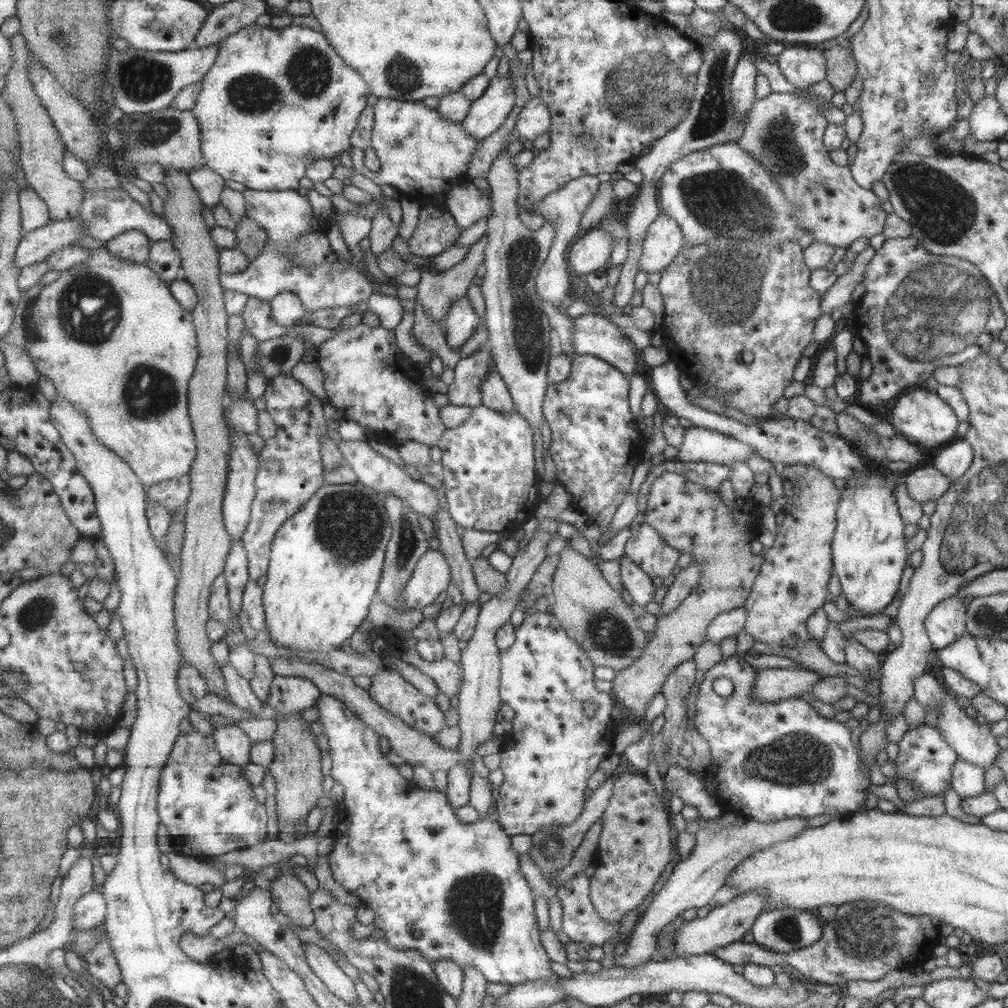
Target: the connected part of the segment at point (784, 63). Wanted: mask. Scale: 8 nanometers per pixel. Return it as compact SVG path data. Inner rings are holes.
M787 46L777 55L776 64L795 88L809 88L826 75L826 60L818 49Z

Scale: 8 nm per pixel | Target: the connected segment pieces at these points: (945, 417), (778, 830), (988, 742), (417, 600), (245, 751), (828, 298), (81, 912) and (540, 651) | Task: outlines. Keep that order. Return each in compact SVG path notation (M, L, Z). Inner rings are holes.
M924 387L912 388L900 395L891 410L891 426L897 433L903 434L905 438L913 439L915 444L923 448L940 449L948 443L956 440L958 421L949 406L945 405L934 392Z
M794 816L791 819L764 823L752 819L741 821L740 826L719 826L716 819L706 820L706 826L695 833L695 845L685 860L676 859L658 885L652 899L640 910L639 917L625 941L626 950L619 957L613 956L614 966L623 968L642 966L656 952L657 935L671 920L687 908L701 908L709 903L714 893L722 888L728 873L741 860L761 848L790 840L795 833L807 828L806 819Z
M925 670L915 678L913 697L925 710L933 708L937 711L939 718L937 718L934 727L939 731L939 735L945 739L945 742L955 750L959 759L975 764L975 766L981 766L984 769L993 764L993 760L997 758L1000 750L997 740L995 740L996 736L993 736L986 722L979 724L977 718L969 718L965 714L964 708L957 704L957 696L949 692L945 686L941 686L929 671Z
M429 549L411 577L407 588L403 590L405 612L410 608L422 610L429 604L439 602L445 595L445 590L453 583L451 565L443 551Z
M239 724L222 725L213 731L213 735L219 752L229 764L245 767L251 762L254 743Z
M870 246L858 252L847 272L838 276L831 287L820 295L821 314L830 315L835 308L841 309L847 301L852 300L851 291L861 282L865 265L871 260L873 253L875 250Z
M89 892L75 904L73 925L76 931L92 929L97 925L104 924L108 915L108 901L101 892Z
M529 609L526 612L526 618L523 625L517 629L516 641L510 649L501 651L502 656L502 675L501 675L501 698L503 703L509 705L514 709L515 717L512 720L512 734L513 742L507 746L507 749L501 752L501 765L504 780L499 787L499 799L496 803L497 814L499 821L503 826L503 829L510 834L511 837L518 836L518 834L531 834L534 835L537 832L552 832L554 828L562 828L575 822L579 814L582 813L583 802L585 802L585 784L587 784L587 778L597 770L599 762L608 756L609 746L611 746L611 738L613 734L616 734L616 724L613 724L611 720L611 696L609 692L599 692L595 690L595 684L593 684L593 664L591 664L591 658L587 657L586 651L582 649L575 642L574 638L571 638L568 632L563 628L560 621L551 612L538 612L535 609ZM590 700L593 704L597 704L597 709L591 717L587 717L583 713L583 702Z

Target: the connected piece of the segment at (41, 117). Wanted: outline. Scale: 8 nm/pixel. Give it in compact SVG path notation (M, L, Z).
M22 32L11 38L13 45L13 66L6 77L6 84L2 89L5 99L11 103L13 113L17 117L17 126L20 131L21 157L20 164L25 172L24 176L31 186L37 190L37 194L47 202L52 220L67 220L75 218L85 200L86 190L82 182L71 178L64 169L64 158L67 152L62 140L62 135L49 114L49 110L33 86L31 80L31 50L27 39Z

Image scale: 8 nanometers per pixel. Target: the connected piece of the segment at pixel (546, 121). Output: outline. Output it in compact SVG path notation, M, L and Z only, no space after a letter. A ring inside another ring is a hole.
M531 97L523 107L518 120L518 132L522 140L534 142L539 136L550 132L553 118L549 106L539 97Z

